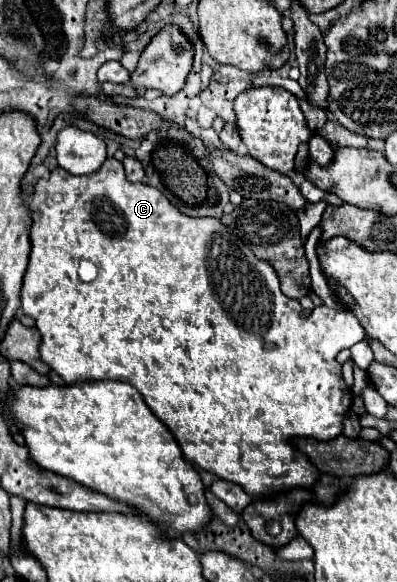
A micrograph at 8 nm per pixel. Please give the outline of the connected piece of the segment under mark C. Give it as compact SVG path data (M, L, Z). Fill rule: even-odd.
M107 157L97 173L75 177L61 167L55 167L49 173L49 179L37 179L33 201L29 205L31 211L31 265L25 271L25 279L21 288L21 309L25 315L37 321L37 329L41 333L39 355L41 359L63 377L67 385L77 385L85 381L105 381L117 379L131 383L141 395L145 395L145 403L149 409L171 429L175 435L183 457L201 469L241 485L249 495L269 495L281 489L291 487L311 487L319 473L317 469L295 451L287 439L291 437L313 437L313 439L335 439L341 435L341 423L345 413L351 407L351 391L343 381L341 363L337 363L337 353L345 347L355 345L359 339L365 339L365 331L359 321L349 311L335 311L325 305L317 306L303 320L303 307L299 301L289 299L281 293L279 277L271 263L263 259L255 259L251 249L237 241L229 227L225 227L215 217L189 217L183 215L159 189L145 183L131 183L123 171L123 163L115 157ZM81 259L89 259L97 267L97 279L91 283L83 283L77 275L77 267Z

